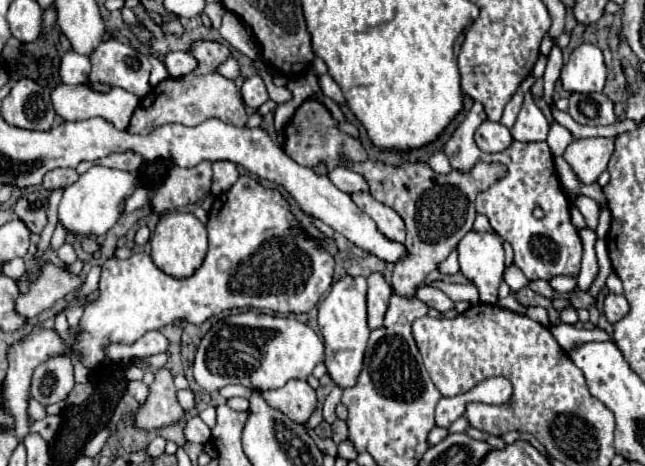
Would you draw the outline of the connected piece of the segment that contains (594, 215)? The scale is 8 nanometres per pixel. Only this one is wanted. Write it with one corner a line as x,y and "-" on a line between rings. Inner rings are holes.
582,195
582,197
578,197
576,207
578,207
580,213
584,215
586,225
588,225
592,231
596,231
596,227
598,227
598,217
600,217
600,207
598,207
598,203
596,203
594,199

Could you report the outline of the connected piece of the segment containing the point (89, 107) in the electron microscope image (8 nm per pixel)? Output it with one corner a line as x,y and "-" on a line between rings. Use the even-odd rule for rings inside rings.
58,85
52,91
52,105
54,111
64,119
64,121
82,121
90,117
104,117
108,119
116,129
126,129
130,123
130,117
134,109
138,107
138,97
124,91
124,89
110,89
108,93
96,93
88,85

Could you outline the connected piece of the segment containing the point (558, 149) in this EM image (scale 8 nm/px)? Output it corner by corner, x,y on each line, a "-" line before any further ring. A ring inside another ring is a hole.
552,121
552,123
550,123
550,131
548,131
546,143
548,143
552,155
556,155
556,157
562,155
564,149
566,149
572,141
574,141
574,137
572,137
572,133
570,133
566,127
562,127
558,121

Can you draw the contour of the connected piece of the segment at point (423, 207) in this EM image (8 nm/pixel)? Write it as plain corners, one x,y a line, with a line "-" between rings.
342,157
342,165
360,173
368,181
368,193
376,201
394,209
406,223
406,255
396,261
392,271
392,291
400,297
416,297
416,289
426,285
426,275
434,271
436,265
444,261
444,257
448,257
448,253
456,249
458,241
472,229
476,217
476,195
506,175
506,167
500,163
478,163
470,173
454,169
448,175
438,175
424,163
408,163
394,169
378,161
366,159
354,163

